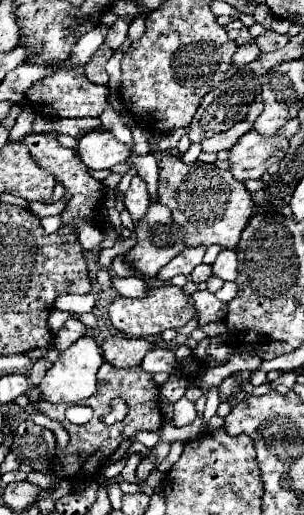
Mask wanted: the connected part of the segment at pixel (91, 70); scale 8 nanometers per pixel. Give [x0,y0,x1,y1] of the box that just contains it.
[85,45,113,85]

